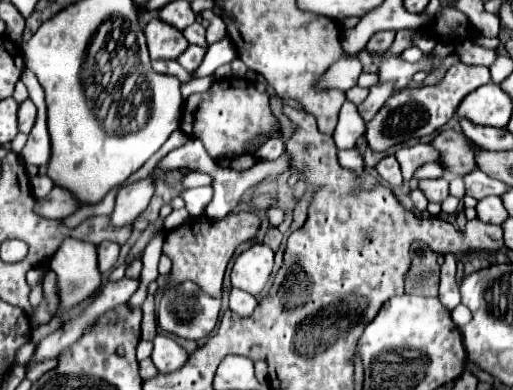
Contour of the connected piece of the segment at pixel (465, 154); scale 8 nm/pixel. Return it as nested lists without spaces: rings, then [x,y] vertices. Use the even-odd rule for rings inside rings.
[[[445,129],[441,131],[431,145],[443,153],[443,167],[453,175],[469,175],[477,169],[475,163],[475,145],[469,143],[469,139],[461,131]]]

